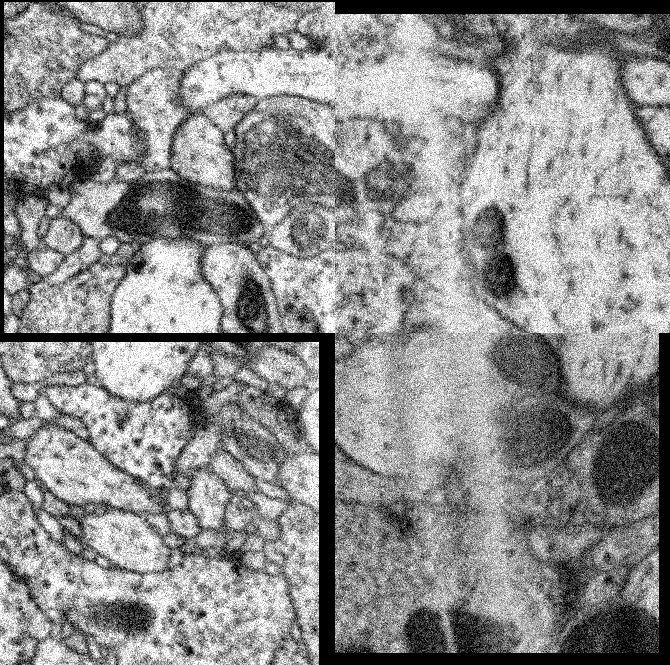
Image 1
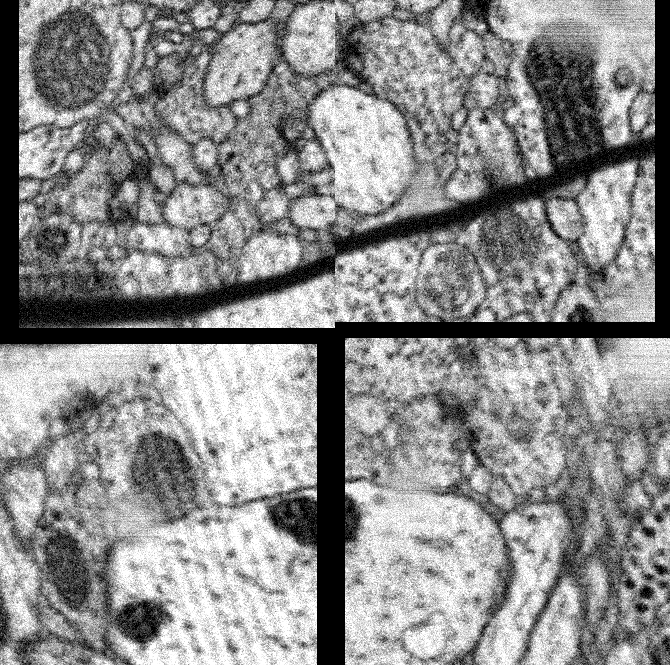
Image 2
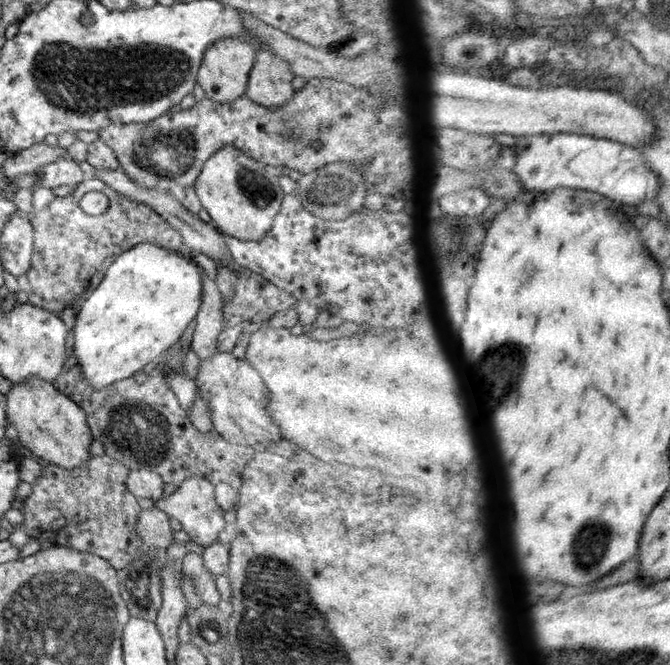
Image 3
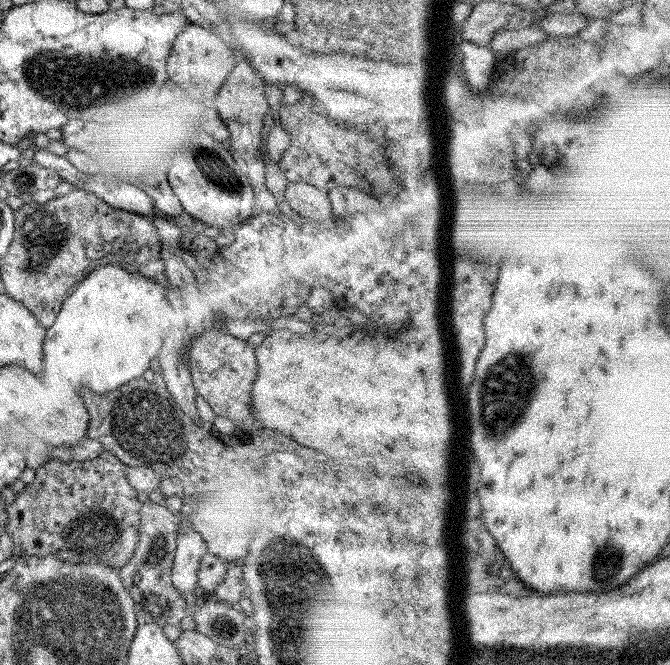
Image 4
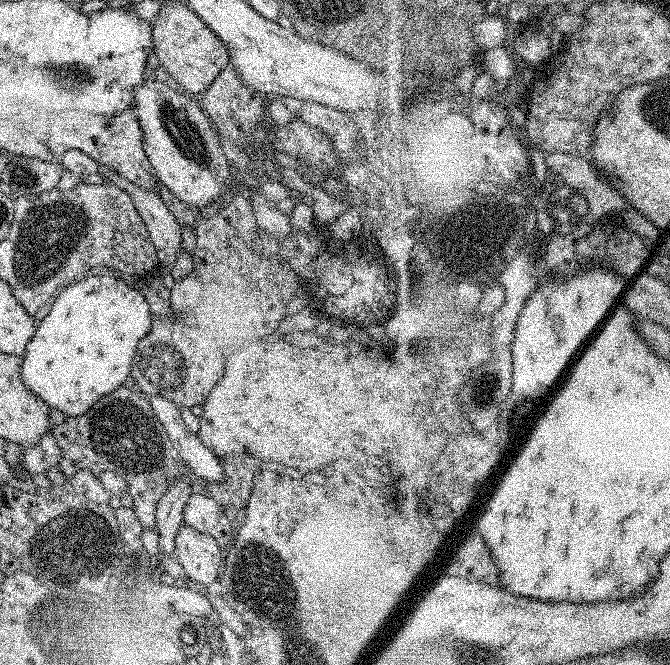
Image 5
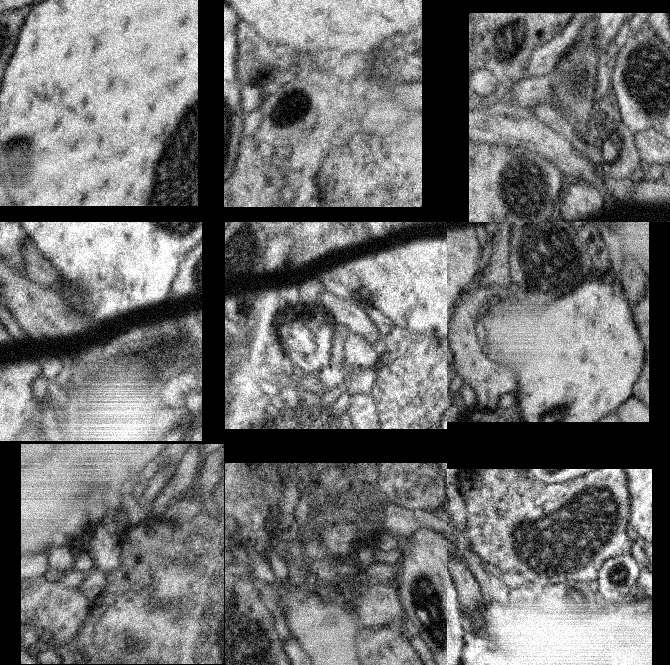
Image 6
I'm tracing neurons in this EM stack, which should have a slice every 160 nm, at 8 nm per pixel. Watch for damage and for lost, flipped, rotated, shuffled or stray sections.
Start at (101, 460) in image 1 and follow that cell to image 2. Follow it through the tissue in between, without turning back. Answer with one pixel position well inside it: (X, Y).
(323, 36)

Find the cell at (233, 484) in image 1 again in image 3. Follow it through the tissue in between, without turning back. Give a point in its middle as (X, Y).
(209, 324)

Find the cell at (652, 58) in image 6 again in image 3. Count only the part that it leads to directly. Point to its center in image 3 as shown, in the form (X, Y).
(144, 653)

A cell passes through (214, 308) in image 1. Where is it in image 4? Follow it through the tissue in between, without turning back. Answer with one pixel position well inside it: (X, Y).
(104, 330)

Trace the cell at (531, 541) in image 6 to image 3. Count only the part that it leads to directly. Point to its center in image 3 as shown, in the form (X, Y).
(70, 245)

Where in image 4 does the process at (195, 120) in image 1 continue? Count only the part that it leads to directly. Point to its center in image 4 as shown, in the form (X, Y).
(198, 61)

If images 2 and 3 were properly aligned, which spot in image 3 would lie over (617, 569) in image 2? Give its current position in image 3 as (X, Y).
(571, 66)

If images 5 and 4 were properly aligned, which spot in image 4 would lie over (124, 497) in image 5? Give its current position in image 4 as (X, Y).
(140, 487)

